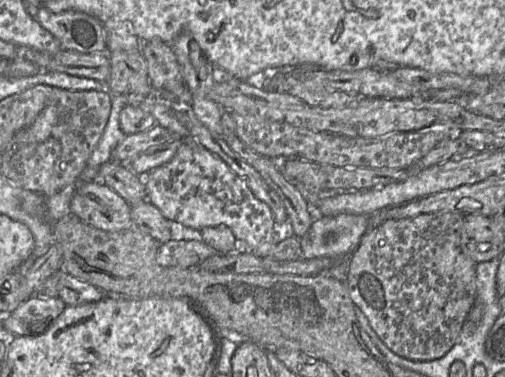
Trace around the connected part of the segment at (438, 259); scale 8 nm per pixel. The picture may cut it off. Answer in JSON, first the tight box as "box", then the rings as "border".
{"box":[346,213,476,360],"border":[[[424,213],[389,220],[370,228],[348,260],[346,285],[354,304],[364,313],[381,340],[395,353],[412,360],[439,359],[452,349],[474,306],[476,265],[461,249],[464,215]]]}

